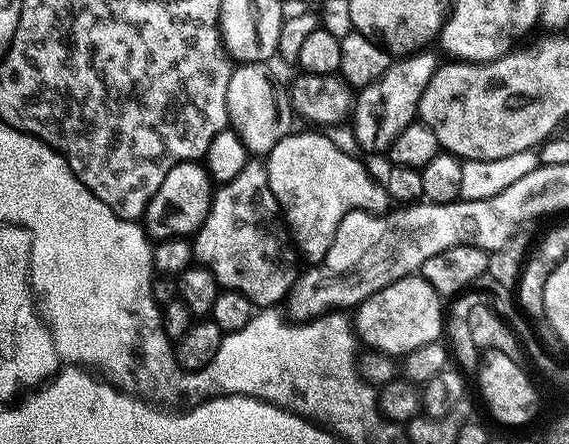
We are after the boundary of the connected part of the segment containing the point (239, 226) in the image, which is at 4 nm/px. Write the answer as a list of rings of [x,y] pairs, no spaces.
[[[258,159],[247,161],[244,171],[240,171],[236,179],[223,181],[215,188],[208,215],[198,232],[193,234],[192,244],[194,261],[203,265],[217,279],[222,289],[240,291],[240,295],[244,295],[256,307],[278,307],[281,301],[283,304],[300,276],[299,254],[286,227],[282,208],[278,205],[276,195],[272,195],[265,164]]]

